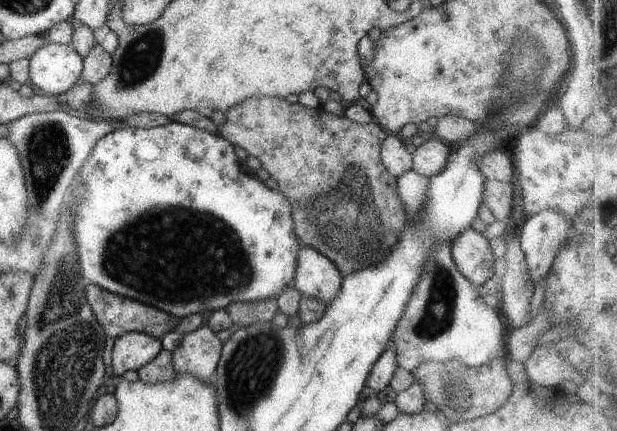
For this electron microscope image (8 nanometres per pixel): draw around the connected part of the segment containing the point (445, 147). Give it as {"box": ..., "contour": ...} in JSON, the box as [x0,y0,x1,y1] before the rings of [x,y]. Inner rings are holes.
{"box":[412,140,450,177],"contour":[[[428,140],[412,154],[413,170],[426,177],[440,174],[448,164],[450,152],[449,145],[442,140]]]}

